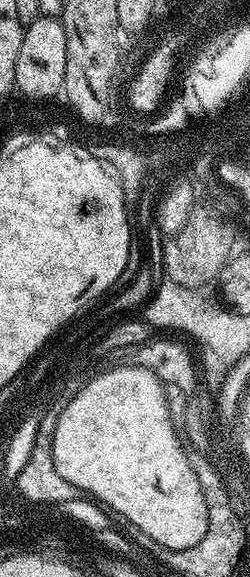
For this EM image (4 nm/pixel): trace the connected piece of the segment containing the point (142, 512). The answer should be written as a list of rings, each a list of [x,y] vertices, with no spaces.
[[[124,363],[96,373],[73,395],[57,419],[53,435],[54,467],[73,490],[91,495],[101,506],[125,517],[134,528],[141,529],[150,540],[157,541],[161,550],[182,550],[194,547],[207,535],[204,501],[200,501],[201,490],[196,489],[196,477],[188,473],[188,465],[184,463],[182,440],[176,433],[163,387],[161,378],[143,365]]]

